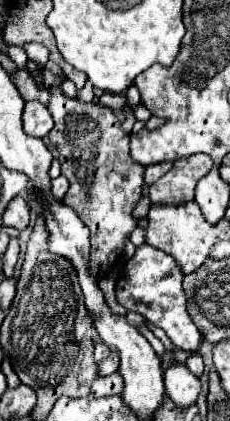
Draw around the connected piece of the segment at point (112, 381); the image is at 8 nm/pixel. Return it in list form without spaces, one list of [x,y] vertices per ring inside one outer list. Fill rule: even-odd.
[[[111,374],[111,376],[99,376],[93,386],[91,386],[91,396],[93,398],[103,398],[103,396],[115,396],[121,392],[121,376]]]

